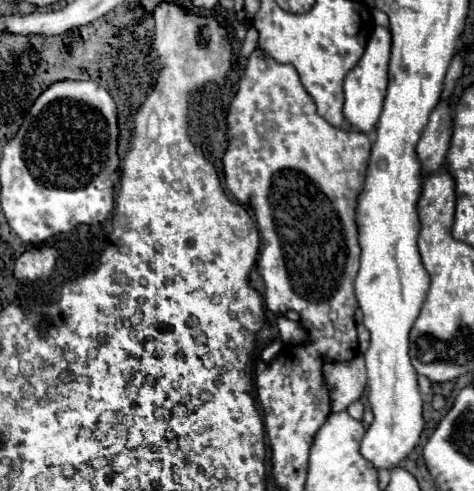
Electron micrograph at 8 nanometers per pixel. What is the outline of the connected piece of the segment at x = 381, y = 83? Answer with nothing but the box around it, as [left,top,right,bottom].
[344,27,392,133]

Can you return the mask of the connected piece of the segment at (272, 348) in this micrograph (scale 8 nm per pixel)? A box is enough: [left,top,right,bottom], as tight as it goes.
[260,339,282,363]

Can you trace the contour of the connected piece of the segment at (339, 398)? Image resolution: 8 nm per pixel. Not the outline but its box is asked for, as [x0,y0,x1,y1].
[324,355,366,411]

